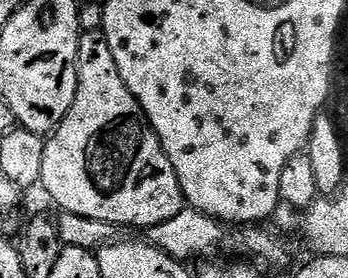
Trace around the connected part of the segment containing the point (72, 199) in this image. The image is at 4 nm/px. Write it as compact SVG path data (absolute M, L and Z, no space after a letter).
M88 31L80 38L78 91L74 97L74 107L70 107L66 119L44 142L39 184L44 185L45 191L61 205L59 208L65 213L98 219L117 227L129 225L141 231L174 219L174 215L186 207L184 191L164 145L153 131L138 99L126 87L118 71L118 63L114 63L114 51L110 51L110 43L103 32Z

